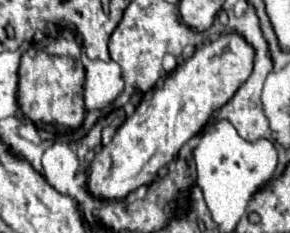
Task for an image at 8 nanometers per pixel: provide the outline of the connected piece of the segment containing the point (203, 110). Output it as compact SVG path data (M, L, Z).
M220 34L216 40L204 42L190 58L186 58L172 74L166 76L150 100L142 100L132 116L116 130L112 140L94 156L86 188L92 196L104 200L120 200L138 186L150 182L180 148L204 128L208 118L224 106L252 72L254 48L240 34Z

